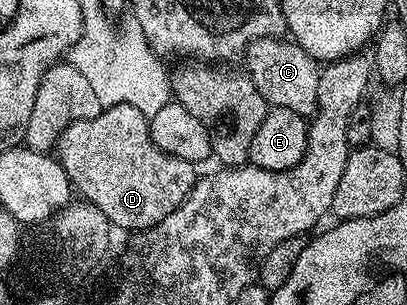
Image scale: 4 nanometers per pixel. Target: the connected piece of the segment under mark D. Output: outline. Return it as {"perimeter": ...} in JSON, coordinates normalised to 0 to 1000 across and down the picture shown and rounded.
{"perimeter":[[[285,341],[251,357],[246,380],[167,407],[143,462],[138,515],[174,613],[256,695],[273,744],[317,761],[373,748],[432,695],[491,580],[477,561],[479,534],[413,511],[373,472],[364,390],[319,341]]]}

